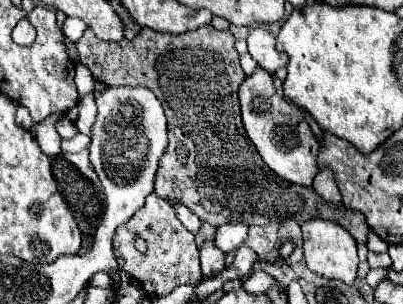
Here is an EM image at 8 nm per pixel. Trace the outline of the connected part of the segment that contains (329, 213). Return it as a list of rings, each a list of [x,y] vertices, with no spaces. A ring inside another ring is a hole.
[[[204,25],[200,29],[194,29],[194,31],[186,31],[182,35],[170,35],[170,33],[158,33],[158,31],[152,31],[152,29],[142,29],[140,35],[132,41],[120,41],[120,43],[108,43],[108,41],[100,41],[90,29],[86,29],[84,37],[76,43],[78,47],[78,53],[80,53],[80,63],[84,63],[90,71],[92,71],[92,77],[100,83],[104,83],[106,87],[126,87],[126,85],[142,85],[142,87],[148,87],[158,99],[160,103],[164,105],[166,109],[166,117],[168,117],[168,147],[158,163],[158,171],[156,171],[156,187],[154,187],[154,193],[172,203],[182,203],[184,207],[188,207],[192,213],[196,213],[202,221],[214,225],[214,227],[220,227],[220,225],[226,225],[226,223],[244,223],[244,225],[268,225],[268,223],[280,223],[280,219],[294,219],[298,223],[304,223],[312,217],[318,217],[318,219],[328,219],[328,221],[334,221],[338,225],[342,225],[358,243],[366,243],[366,237],[368,237],[368,223],[364,219],[364,215],[360,211],[354,211],[354,209],[346,209],[342,205],[334,205],[334,203],[326,203],[316,191],[312,191],[312,187],[302,187],[302,185],[294,185],[294,183],[288,183],[284,179],[280,179],[272,169],[268,169],[264,165],[264,161],[260,159],[256,147],[252,145],[252,141],[248,139],[246,131],[244,131],[244,125],[242,125],[242,119],[240,119],[240,105],[238,105],[238,87],[240,83],[244,81],[244,71],[240,67],[240,55],[238,51],[234,49],[234,37],[230,31],[216,31],[212,25]]]

